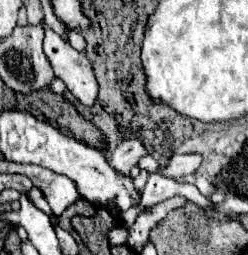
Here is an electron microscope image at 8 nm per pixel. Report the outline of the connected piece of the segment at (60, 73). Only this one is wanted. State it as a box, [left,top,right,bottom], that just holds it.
[44,24,98,106]

